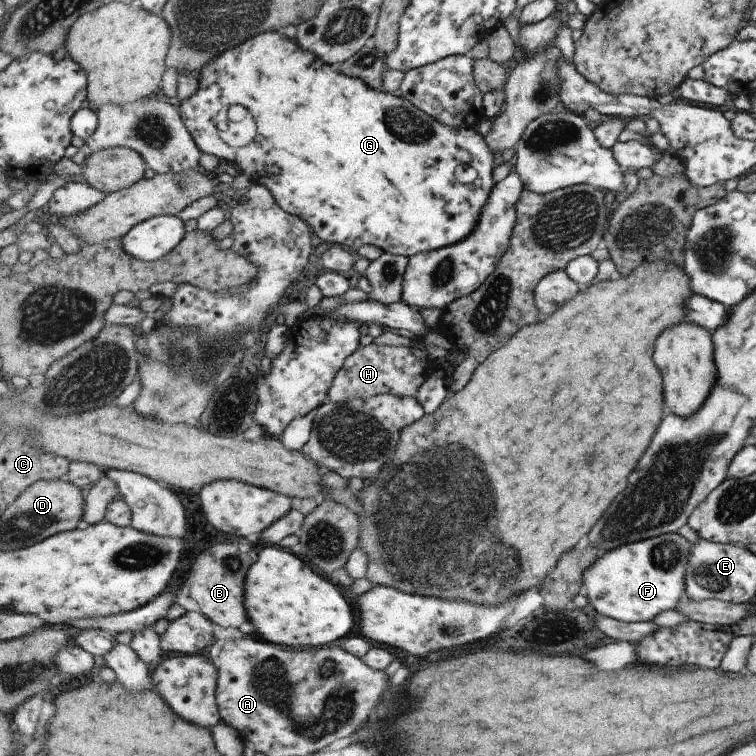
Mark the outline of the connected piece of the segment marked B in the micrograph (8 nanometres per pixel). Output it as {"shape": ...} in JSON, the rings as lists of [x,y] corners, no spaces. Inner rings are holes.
{"shape":[[[221,542],[211,546],[209,550],[201,551],[195,562],[192,564],[187,581],[189,582],[188,596],[195,600],[198,604],[201,612],[225,628],[229,626],[235,628],[241,628],[243,622],[250,620],[249,613],[246,609],[245,598],[246,598],[246,578],[251,565],[255,561],[255,555],[248,549],[241,545],[232,544],[231,542]]]}

